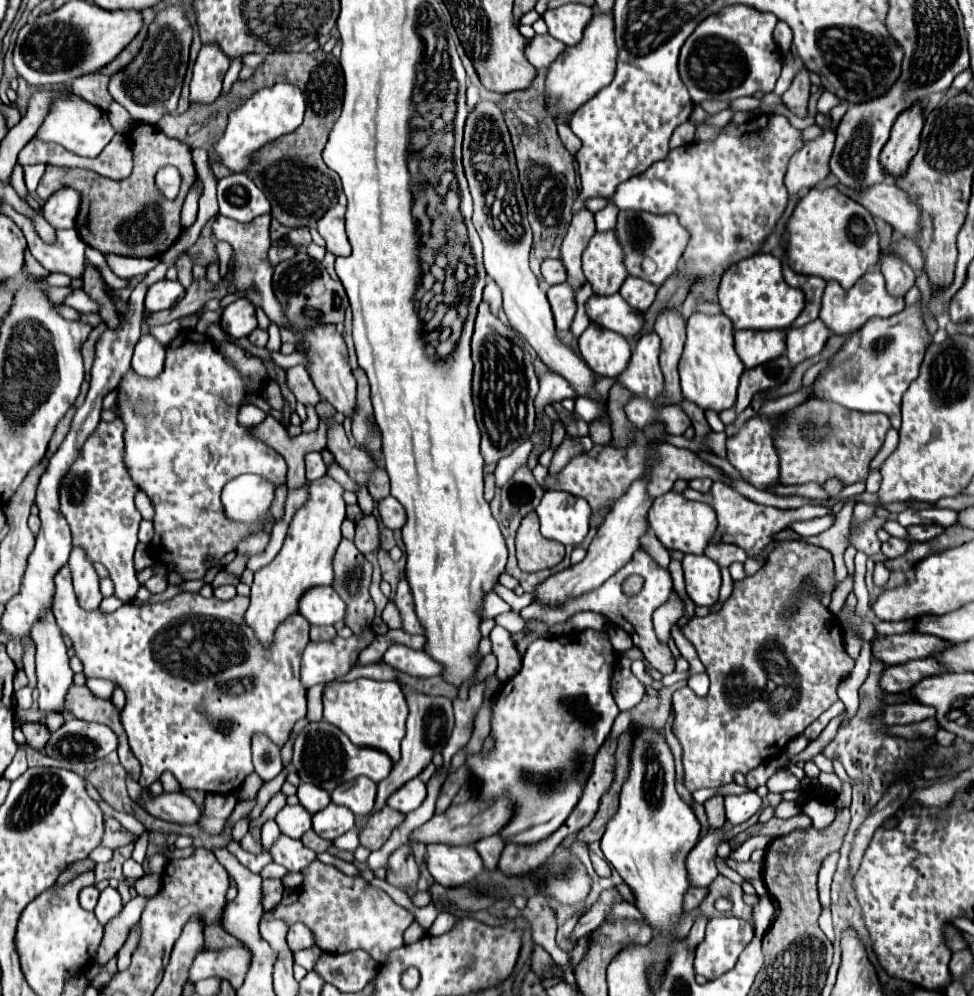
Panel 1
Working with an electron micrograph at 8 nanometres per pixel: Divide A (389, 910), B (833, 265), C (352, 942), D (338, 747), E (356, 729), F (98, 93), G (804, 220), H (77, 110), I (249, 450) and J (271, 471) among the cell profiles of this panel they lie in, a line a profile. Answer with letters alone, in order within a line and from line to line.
A C
B G
D
E
F
H
I J

